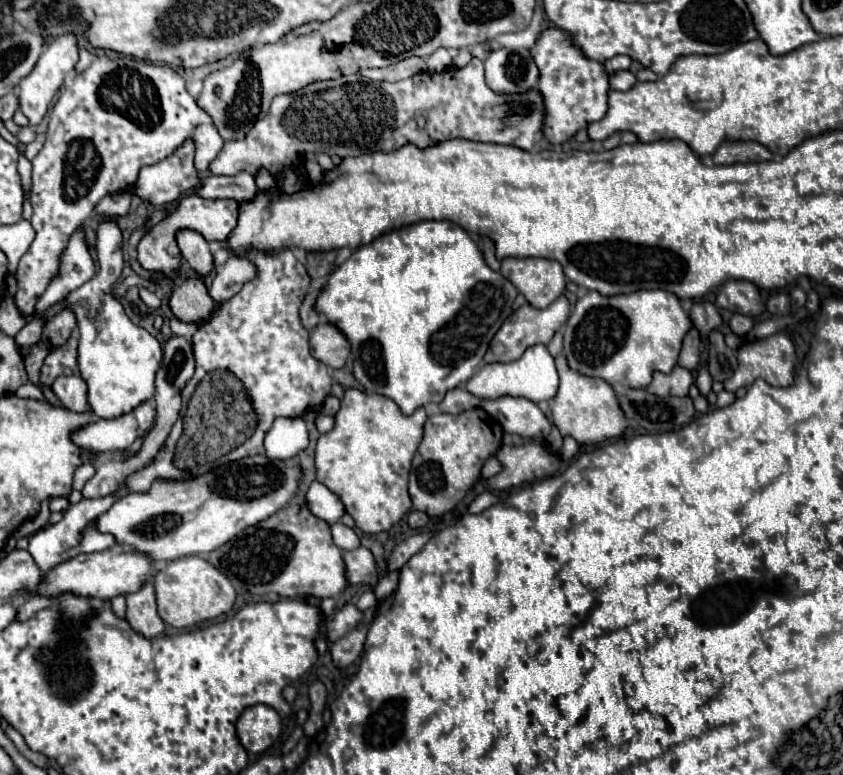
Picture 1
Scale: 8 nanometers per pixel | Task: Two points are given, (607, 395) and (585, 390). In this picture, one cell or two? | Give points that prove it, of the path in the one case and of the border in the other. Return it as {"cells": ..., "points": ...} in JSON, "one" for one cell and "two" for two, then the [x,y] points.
{"cells":"one","points":[[596,395]]}

